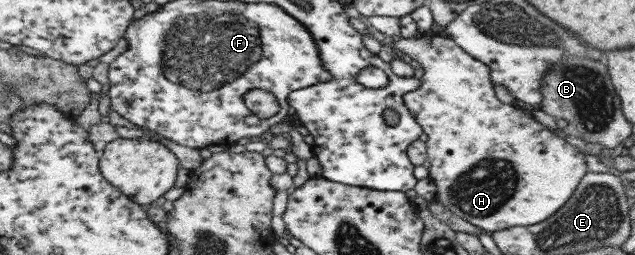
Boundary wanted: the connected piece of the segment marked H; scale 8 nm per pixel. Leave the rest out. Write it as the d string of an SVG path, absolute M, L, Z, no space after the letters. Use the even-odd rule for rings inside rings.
M434 32L419 34L413 39L401 39L397 42L386 40L381 41L381 43L383 43L381 46L387 46L391 49L395 48L407 54L411 60L416 60L422 69L422 76L420 76L418 88L407 92L403 96L403 103L412 115L412 118L416 121L416 124L420 125L421 131L426 135L425 151L429 162L427 178L434 184L436 200L441 202L444 208L447 208L452 214L456 214L456 216L459 216L462 220L470 222L470 224L477 226L489 234L510 227L536 224L548 218L555 210L558 210L560 206L565 204L574 192L578 182L581 181L582 176L587 173L586 165L584 164L584 154L580 153L574 146L568 145L562 138L558 138L550 129L547 129L535 121L532 117L532 112L528 109L520 109L520 107L498 101L498 99L494 97L493 86L490 84L490 69L488 69L486 65L474 60L474 58L462 51L453 41L450 41L450 38Z

